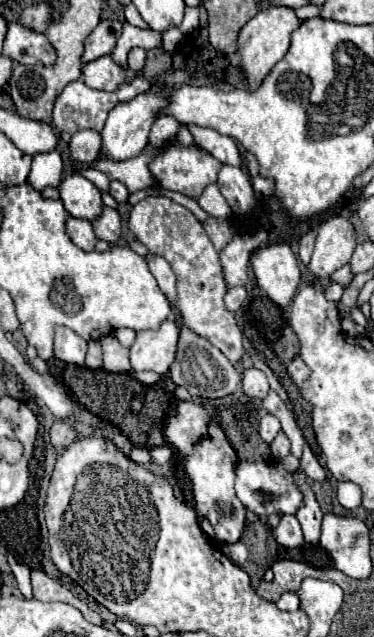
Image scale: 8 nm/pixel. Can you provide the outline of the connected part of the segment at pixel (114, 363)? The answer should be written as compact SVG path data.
M106 337L100 341L104 351L104 369L118 373L118 371L130 371L130 349L120 345L114 337Z

